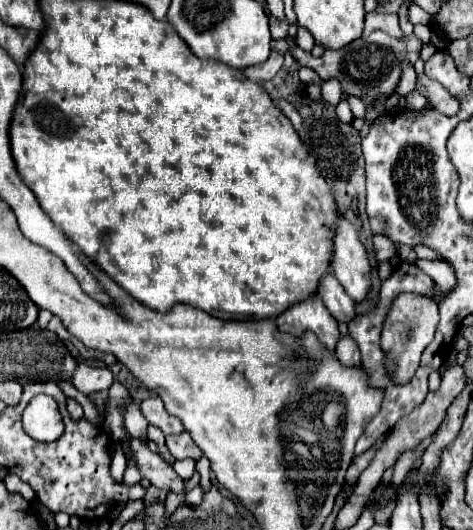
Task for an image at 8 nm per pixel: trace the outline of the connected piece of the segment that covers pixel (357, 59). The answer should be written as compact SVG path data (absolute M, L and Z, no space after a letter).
M375 30L371 36L353 40L351 44L347 44L341 50L325 50L325 54L321 58L313 58L309 52L301 50L299 46L295 46L291 50L291 56L297 60L297 64L311 66L321 78L339 80L339 84L347 96L361 98L365 102L365 106L373 106L373 104L379 104L383 100L383 96L389 96L395 92L395 88L401 80L401 74L403 74L403 70L401 70L403 62L415 64L415 60L419 58L421 46L423 46L421 40L415 36L391 38L389 34Z

